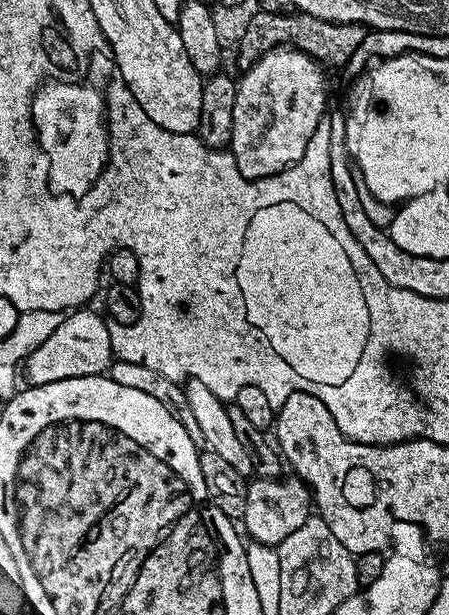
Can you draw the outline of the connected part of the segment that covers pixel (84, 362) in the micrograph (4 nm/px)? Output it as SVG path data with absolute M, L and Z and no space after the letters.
M82 307L66 315L60 327L25 360L24 377L27 377L30 385L43 385L73 377L97 377L109 370L112 354L106 346L106 329L101 322L102 317L88 310Z

